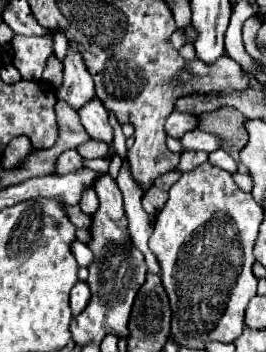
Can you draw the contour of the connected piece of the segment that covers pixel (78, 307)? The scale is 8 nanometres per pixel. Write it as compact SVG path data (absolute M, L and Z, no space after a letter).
M86 282L74 284L74 288L70 290L70 308L72 308L72 314L78 316L78 312L82 312L86 308L88 300L90 300L90 290L88 290Z

